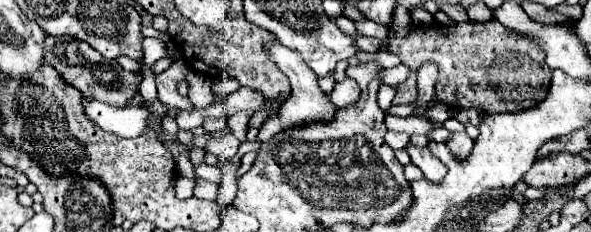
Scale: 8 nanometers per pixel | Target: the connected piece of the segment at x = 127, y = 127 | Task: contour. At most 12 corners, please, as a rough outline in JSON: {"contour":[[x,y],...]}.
{"contour":[[89,98],[83,110],[99,128],[123,138],[147,130],[143,106],[117,108]]}

